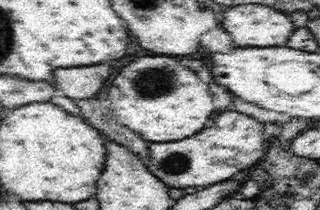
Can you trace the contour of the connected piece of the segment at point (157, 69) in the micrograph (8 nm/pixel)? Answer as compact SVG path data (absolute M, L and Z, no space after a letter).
M140 56L124 66L110 86L109 98L118 122L152 142L180 140L200 132L214 110L208 84L170 56Z

